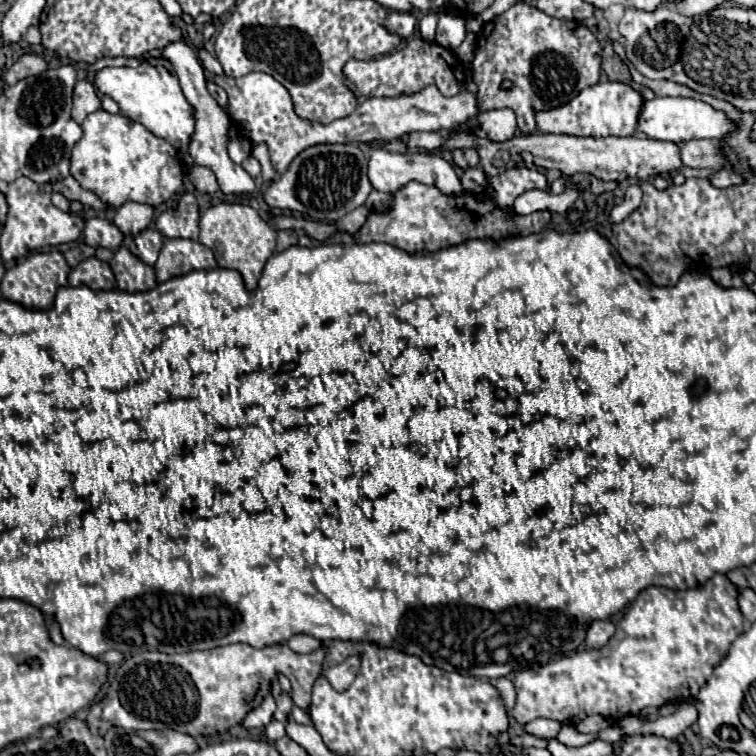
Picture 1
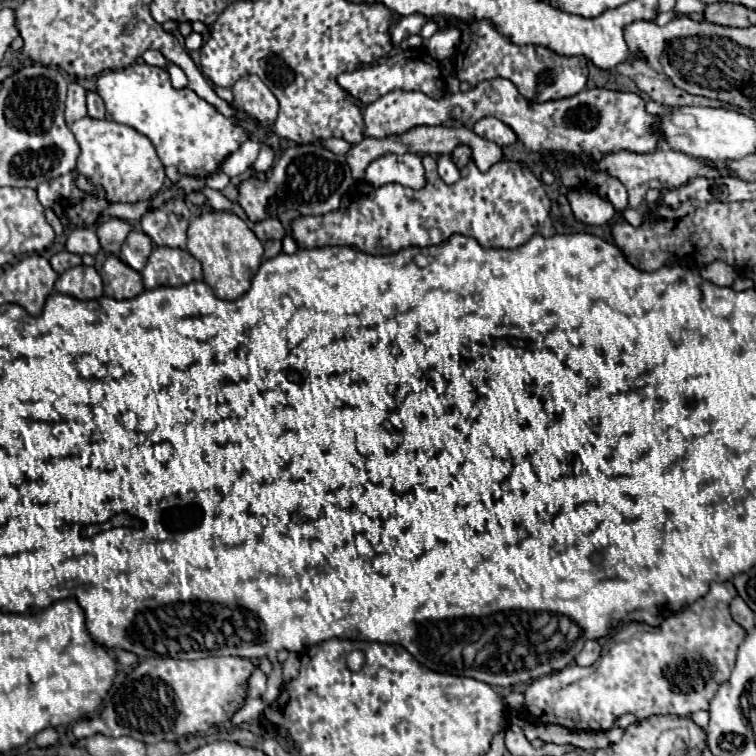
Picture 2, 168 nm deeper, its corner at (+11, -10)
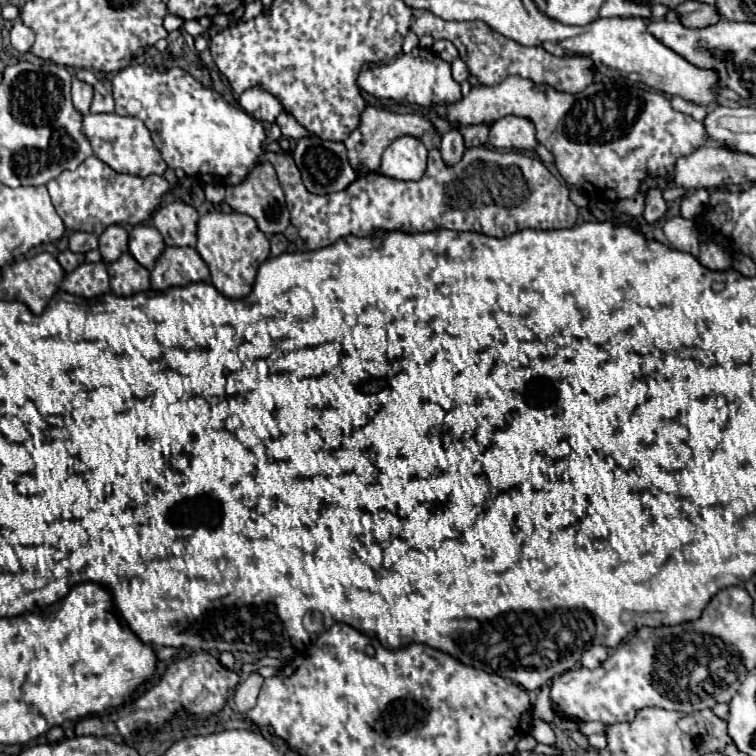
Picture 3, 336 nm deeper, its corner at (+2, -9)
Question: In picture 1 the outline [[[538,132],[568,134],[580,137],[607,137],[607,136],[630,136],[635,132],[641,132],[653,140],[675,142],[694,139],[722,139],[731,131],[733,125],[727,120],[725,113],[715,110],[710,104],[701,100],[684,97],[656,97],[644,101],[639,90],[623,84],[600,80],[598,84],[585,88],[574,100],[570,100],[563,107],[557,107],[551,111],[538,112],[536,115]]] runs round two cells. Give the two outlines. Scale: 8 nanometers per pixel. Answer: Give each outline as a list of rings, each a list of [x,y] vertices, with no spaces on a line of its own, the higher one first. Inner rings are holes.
[[[600,80],[598,84],[582,90],[563,107],[538,112],[538,132],[580,137],[630,136],[636,132],[636,120],[643,102],[640,91],[628,84]]]
[[[656,97],[646,100],[641,105],[636,132],[641,132],[653,140],[675,142],[694,139],[722,139],[731,131],[733,125],[725,113],[715,110],[710,104],[701,100],[684,97]]]

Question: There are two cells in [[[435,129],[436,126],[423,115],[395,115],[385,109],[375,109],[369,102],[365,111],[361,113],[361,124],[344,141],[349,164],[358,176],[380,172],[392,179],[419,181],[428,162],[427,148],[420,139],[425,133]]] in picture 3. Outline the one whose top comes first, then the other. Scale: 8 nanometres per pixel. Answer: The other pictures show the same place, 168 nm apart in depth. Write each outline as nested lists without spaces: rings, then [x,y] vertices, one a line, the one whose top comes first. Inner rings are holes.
[[[369,102],[365,111],[361,113],[361,124],[344,141],[348,152],[349,164],[352,165],[358,176],[367,173],[378,173],[380,172],[382,155],[393,141],[405,135],[421,139],[425,133],[435,129],[436,126],[433,126],[433,123],[429,119],[425,119],[423,115],[413,115],[413,113],[395,115],[395,113],[385,111],[385,109],[375,109],[375,107],[371,107],[371,102]]]
[[[409,135],[393,141],[382,155],[380,173],[392,179],[419,181],[428,162],[428,151],[423,144]]]

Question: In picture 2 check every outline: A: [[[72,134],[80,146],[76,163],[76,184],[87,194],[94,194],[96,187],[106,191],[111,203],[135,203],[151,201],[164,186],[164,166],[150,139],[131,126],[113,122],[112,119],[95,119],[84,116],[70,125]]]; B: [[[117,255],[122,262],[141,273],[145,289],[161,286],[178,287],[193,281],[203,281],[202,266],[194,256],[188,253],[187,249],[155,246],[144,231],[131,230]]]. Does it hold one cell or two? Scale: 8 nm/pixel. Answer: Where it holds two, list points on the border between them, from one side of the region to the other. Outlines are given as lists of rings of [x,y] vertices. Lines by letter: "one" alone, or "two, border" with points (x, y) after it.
A: one
B: two, border (155, 246), (147, 257), (141, 273)

